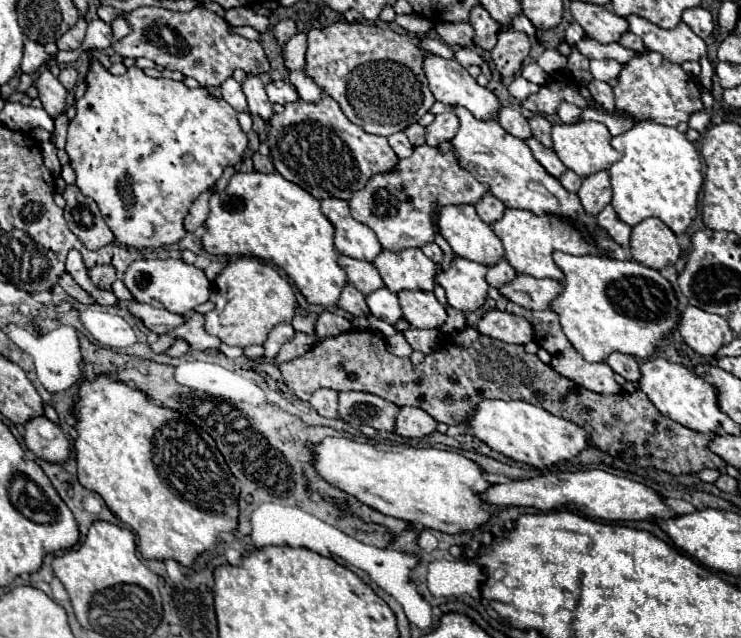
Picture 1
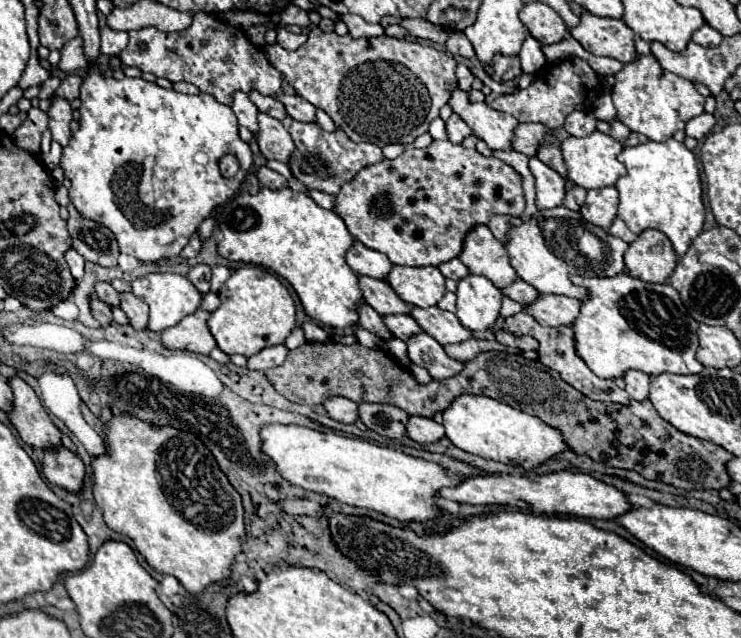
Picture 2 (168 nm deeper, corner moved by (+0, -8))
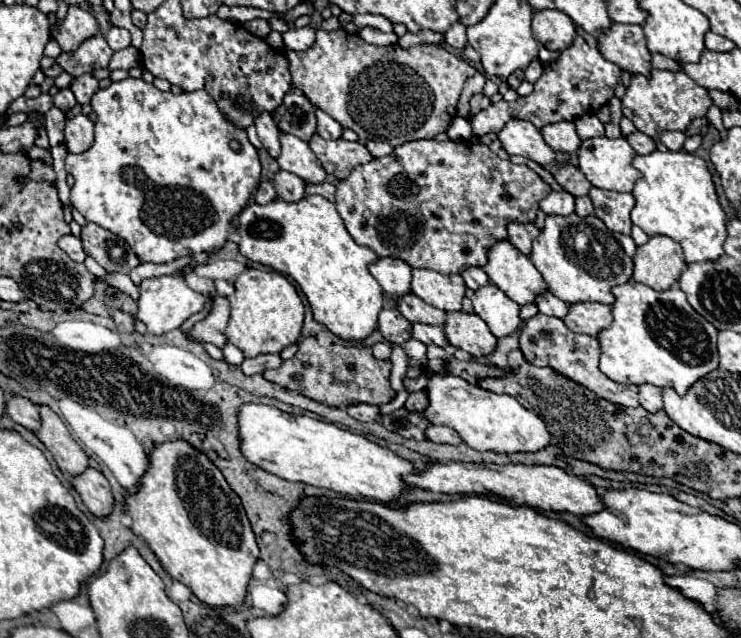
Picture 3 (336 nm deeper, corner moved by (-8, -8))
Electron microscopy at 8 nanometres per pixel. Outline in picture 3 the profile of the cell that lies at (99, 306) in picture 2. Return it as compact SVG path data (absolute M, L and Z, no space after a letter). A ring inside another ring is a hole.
M117 310L117 312L113 314L113 320L115 320L119 332L125 332L125 334L135 332L135 318L133 318L131 314L125 314L125 312L119 312L119 310Z

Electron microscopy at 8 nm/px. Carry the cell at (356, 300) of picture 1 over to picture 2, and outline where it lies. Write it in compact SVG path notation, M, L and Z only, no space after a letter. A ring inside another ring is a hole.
M361 302L361 304L357 306L357 316L359 316L357 324L359 324L361 328L373 332L375 336L379 336L379 338L383 338L383 340L391 340L391 338L393 338L391 332L387 330L387 326L383 324L381 316L379 316L379 314L369 306L369 304Z

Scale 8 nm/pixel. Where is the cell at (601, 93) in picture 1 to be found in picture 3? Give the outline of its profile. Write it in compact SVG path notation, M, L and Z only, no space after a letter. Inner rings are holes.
M635 132L635 134L627 136L627 142L633 146L633 150L635 150L637 154L651 154L651 152L657 148L657 146L655 146L655 140L649 138L649 136L643 134L643 132Z

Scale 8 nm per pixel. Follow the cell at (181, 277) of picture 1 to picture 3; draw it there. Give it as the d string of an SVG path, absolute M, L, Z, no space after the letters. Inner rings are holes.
M159 276L159 278L147 278L139 284L139 312L135 314L137 320L141 320L149 334L165 334L169 330L179 328L189 316L197 314L205 306L205 296L191 290L181 276Z

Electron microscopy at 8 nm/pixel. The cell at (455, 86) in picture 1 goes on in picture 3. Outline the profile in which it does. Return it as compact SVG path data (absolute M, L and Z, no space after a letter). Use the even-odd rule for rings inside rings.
M527 120L507 122L507 126L497 134L497 138L503 142L503 148L509 154L529 158L529 160L537 162L543 168L553 168L553 166L559 164L555 152L543 140L541 130L537 130Z

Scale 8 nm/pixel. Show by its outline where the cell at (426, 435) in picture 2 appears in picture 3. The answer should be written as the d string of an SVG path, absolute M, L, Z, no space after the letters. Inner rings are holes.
M431 424L427 428L427 438L433 440L433 442L439 442L439 444L461 444L461 436L453 430L453 428L447 428L447 426L435 426Z

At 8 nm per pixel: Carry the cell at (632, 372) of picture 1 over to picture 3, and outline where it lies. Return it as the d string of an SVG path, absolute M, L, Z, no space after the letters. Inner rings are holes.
M643 384L639 386L639 404L647 410L647 412L659 412L663 408L663 400L661 400L663 390L651 384Z

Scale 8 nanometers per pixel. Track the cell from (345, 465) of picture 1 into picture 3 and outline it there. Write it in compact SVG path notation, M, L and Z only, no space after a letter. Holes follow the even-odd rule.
M241 404L237 422L243 458L285 480L329 488L351 498L361 496L365 500L391 502L405 490L401 476L415 472L411 462L391 450L311 416L293 416L265 404Z

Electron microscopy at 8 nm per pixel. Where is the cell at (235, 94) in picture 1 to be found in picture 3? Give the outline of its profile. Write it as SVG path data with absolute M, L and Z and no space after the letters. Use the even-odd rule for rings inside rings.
M261 114L255 120L255 126L257 126L257 136L263 142L265 150L269 152L269 156L271 158L277 158L281 144L279 144L279 128L275 128L273 118L269 114Z

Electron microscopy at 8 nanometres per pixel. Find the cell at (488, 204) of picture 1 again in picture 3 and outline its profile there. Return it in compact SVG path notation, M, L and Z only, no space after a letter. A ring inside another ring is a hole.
M511 222L507 226L507 230L509 230L509 242L519 252L523 252L525 256L529 256L533 240L535 240L535 236L539 236L539 228L535 224L517 224L517 222Z

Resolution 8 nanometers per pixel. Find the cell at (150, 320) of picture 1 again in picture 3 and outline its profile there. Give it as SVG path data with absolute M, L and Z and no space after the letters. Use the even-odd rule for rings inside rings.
M113 272L113 274L107 274L103 278L107 284L111 284L113 288L129 294L133 300L139 300L139 288L131 282L131 278L127 274L119 274L119 272Z

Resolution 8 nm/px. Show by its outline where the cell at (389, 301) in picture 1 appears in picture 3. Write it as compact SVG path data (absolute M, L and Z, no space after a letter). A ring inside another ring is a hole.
M413 324L413 338L421 340L423 344L435 344L435 346L447 346L447 338L443 328L429 326L429 324Z

